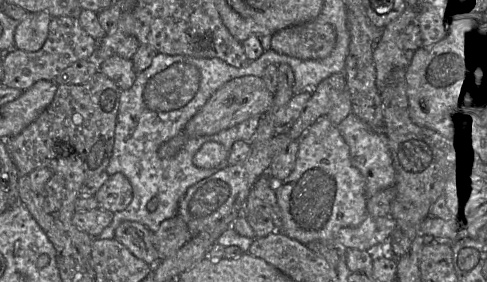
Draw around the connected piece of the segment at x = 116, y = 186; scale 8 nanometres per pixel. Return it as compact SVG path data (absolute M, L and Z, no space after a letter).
M121 172L109 176L108 180L94 194L99 209L117 212L124 210L133 198L129 179Z

